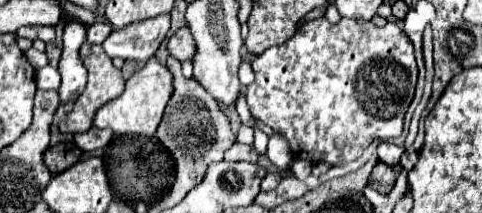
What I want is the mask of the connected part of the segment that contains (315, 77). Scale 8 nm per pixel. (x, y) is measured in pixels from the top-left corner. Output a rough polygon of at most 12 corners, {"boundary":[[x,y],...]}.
{"boundary":[[309,20],[253,60],[251,114],[295,158],[401,136],[393,22]]}

